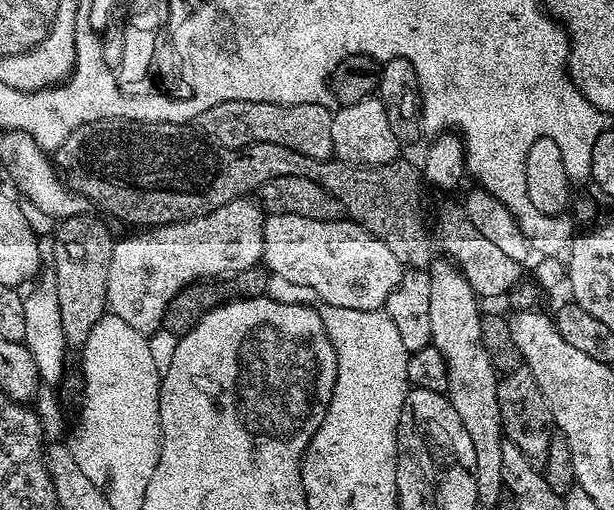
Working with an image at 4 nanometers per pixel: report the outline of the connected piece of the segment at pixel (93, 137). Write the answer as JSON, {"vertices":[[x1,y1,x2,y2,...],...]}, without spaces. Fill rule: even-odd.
{"vertices":[[92,121,71,131,71,135,63,139,61,146,55,150,55,168,68,188,83,195,96,208,98,205,102,214,110,213,129,225,137,225,133,227,172,225,174,221,205,217,236,197,256,194,261,185,271,179,299,175,302,179,311,179,311,183,319,183,319,187,327,187,327,191,331,191,343,205,346,216,386,244,403,267,426,268,430,264,429,237,425,234,417,209,421,203,423,177,418,168,416,170,404,159,383,165,361,166,347,164,334,157,328,161,311,159,311,155,299,155,299,151,291,151,291,147,279,147,279,143,255,143,246,149,223,149,209,144,190,129,185,125,150,121]]}

